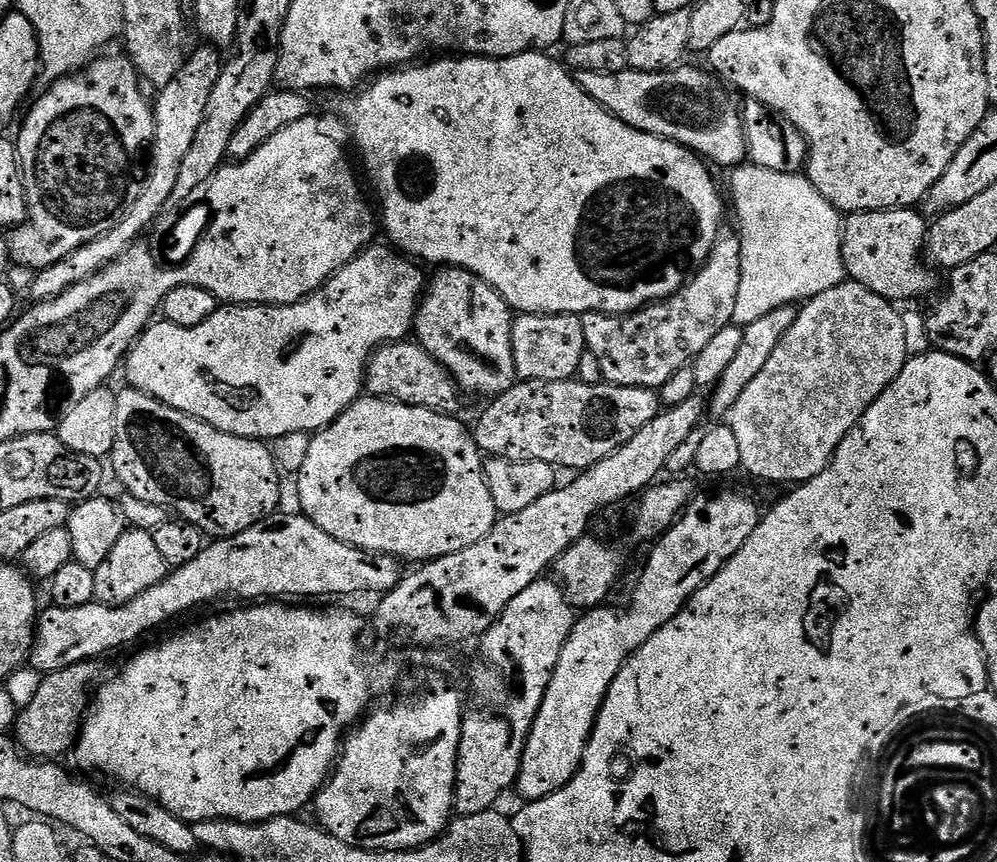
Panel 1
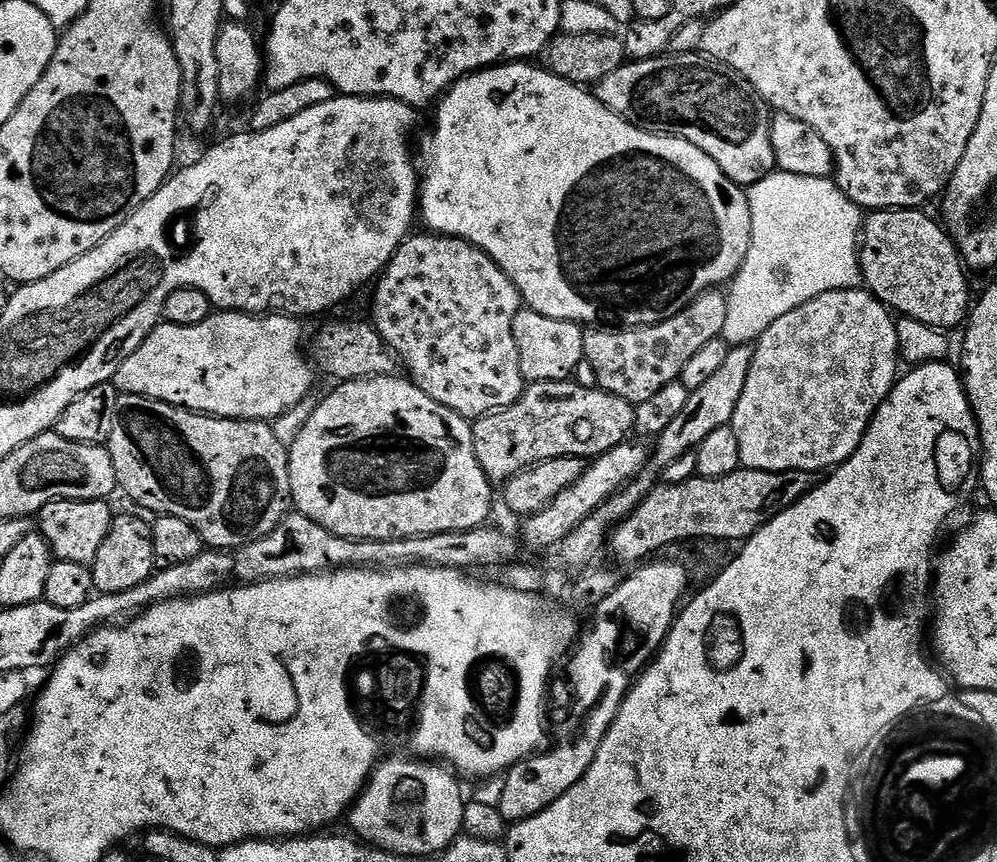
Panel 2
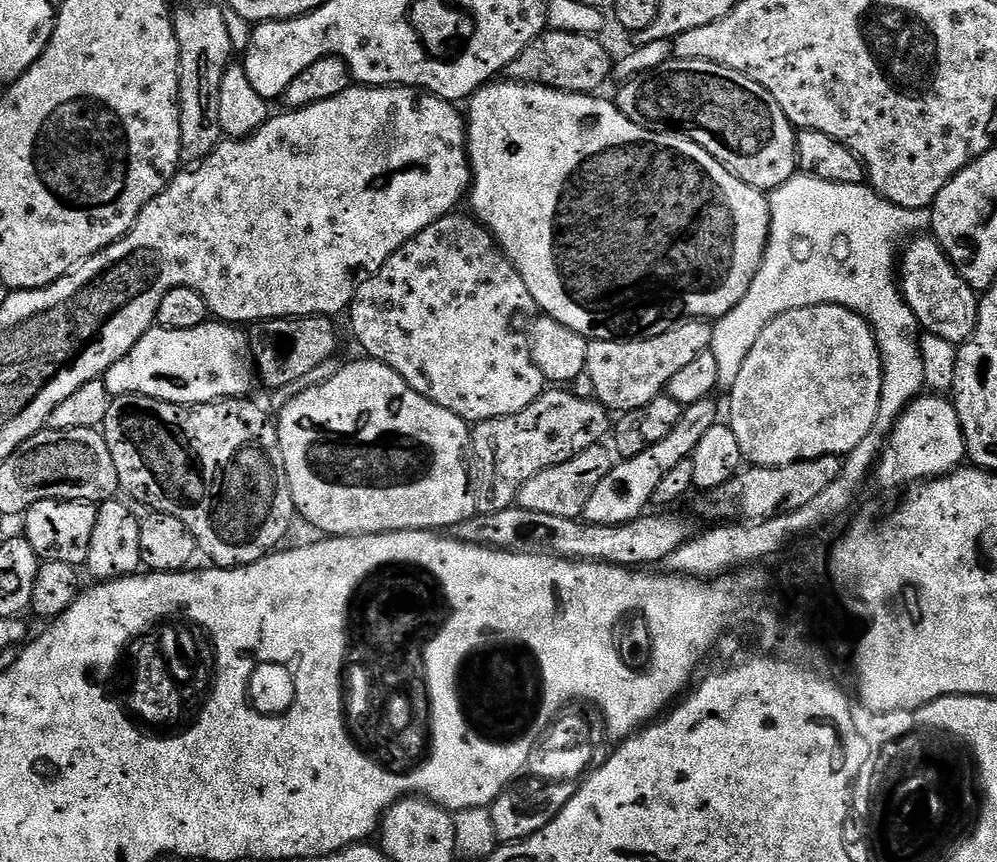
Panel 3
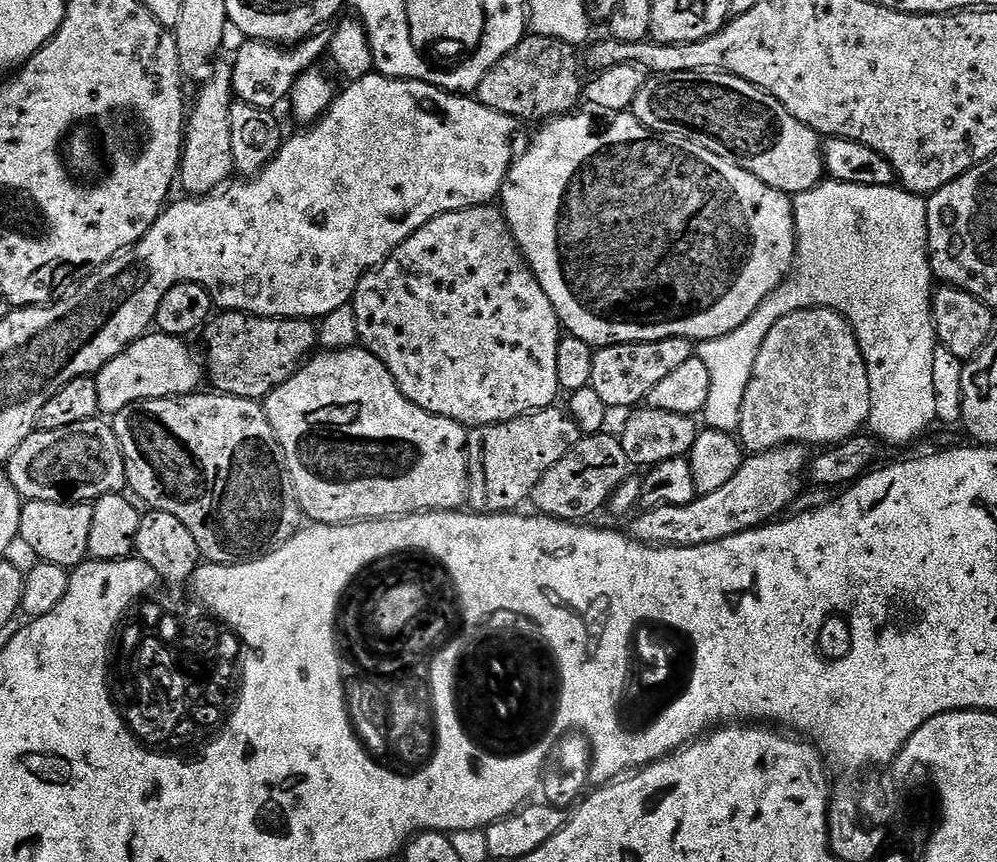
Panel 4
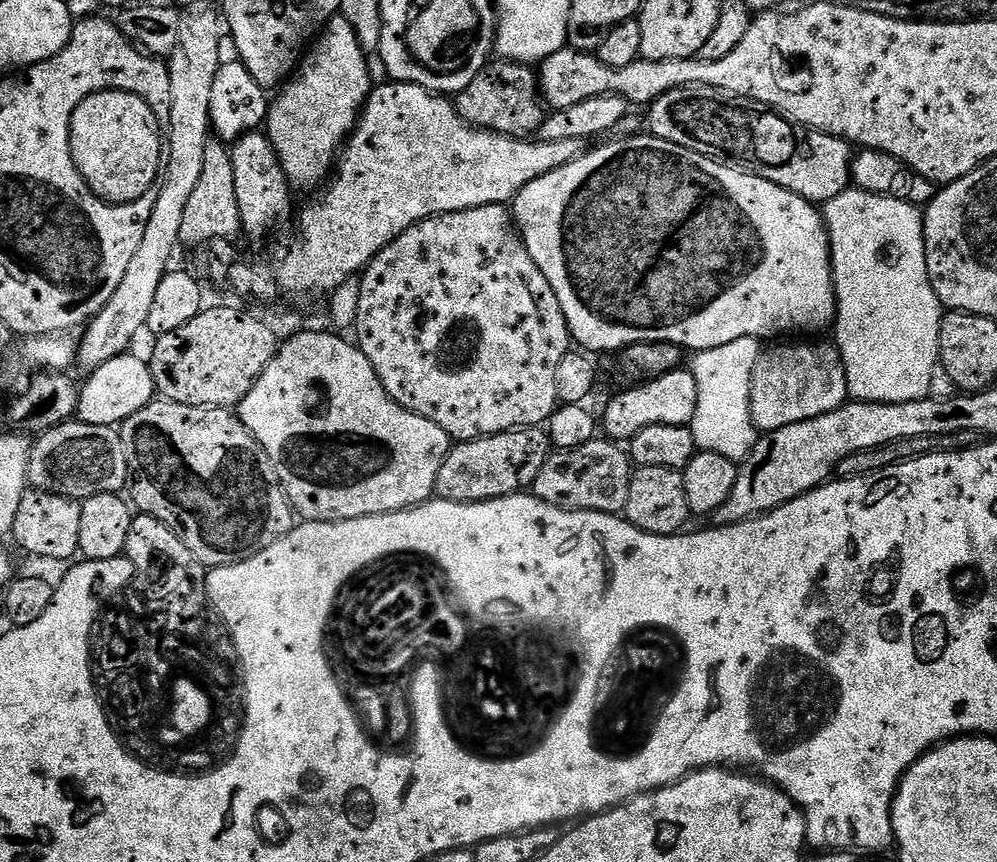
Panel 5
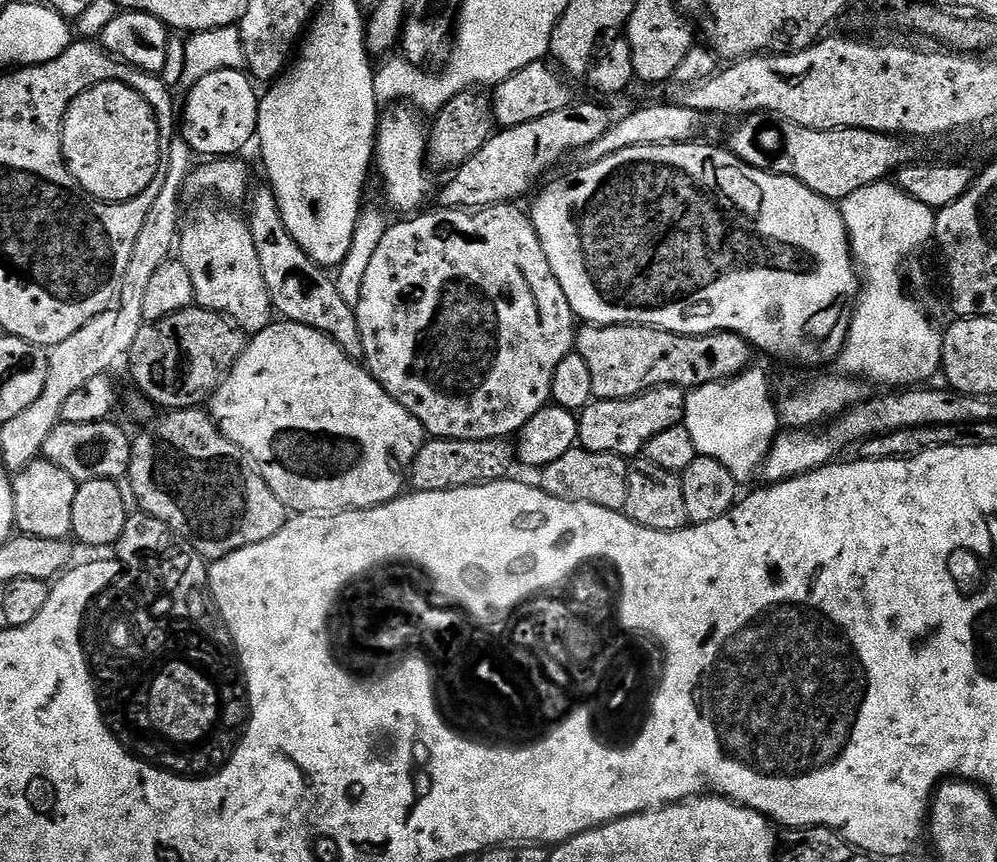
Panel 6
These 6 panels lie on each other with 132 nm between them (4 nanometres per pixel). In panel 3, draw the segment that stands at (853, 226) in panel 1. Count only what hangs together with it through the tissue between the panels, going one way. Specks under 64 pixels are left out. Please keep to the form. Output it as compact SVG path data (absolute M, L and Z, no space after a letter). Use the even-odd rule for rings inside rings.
M928 234L917 235L903 249L898 260L898 279L900 281L900 293L903 294L904 301L910 306L910 310L914 310L916 321L920 323L920 327L925 333L937 335L938 338L944 338L957 346L965 344L972 338L974 330L978 326L981 297L961 278L958 270L952 265L950 258L935 238Z

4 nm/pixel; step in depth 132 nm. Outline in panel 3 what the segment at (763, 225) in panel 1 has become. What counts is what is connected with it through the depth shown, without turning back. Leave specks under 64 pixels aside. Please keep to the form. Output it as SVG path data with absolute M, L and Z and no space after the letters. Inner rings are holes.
M803 174L793 176L782 187L772 191L768 196L768 205L772 221L768 250L762 266L754 282L750 284L746 298L742 298L742 302L730 314L715 321L712 330L710 351L718 361L719 387L731 389L738 378L738 372L742 370L742 364L746 362L746 356L750 354L750 350L754 350L754 342L758 342L758 334L762 334L762 330L766 330L766 326L770 326L774 318L790 310L802 310L806 306L837 304L854 310L872 327L872 333L876 335L880 346L880 356L884 359L884 397L880 399L880 414L884 418L899 416L926 387L923 354L920 349L922 329L916 321L914 310L910 310L900 293L898 257L905 241L929 231L932 223L931 211L927 208L894 206L894 202L879 196L876 189L867 183L835 184Z

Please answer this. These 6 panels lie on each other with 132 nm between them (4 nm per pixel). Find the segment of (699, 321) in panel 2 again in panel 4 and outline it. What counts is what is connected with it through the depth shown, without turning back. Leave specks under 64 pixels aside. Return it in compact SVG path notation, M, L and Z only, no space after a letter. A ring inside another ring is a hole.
M666 338L658 342L638 342L637 344L607 344L594 351L594 366L590 369L590 387L598 393L598 398L606 402L610 410L624 408L632 410L647 401L650 390L658 386L668 375L674 374L694 354L691 340Z

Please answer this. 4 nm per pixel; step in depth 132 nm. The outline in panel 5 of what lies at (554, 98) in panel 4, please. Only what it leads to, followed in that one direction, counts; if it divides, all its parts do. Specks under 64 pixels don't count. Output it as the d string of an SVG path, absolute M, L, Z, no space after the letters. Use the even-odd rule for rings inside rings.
M493 59L474 74L466 90L455 93L454 103L467 124L488 128L507 136L531 137L544 124L546 105L540 95L538 76L529 65L518 60Z

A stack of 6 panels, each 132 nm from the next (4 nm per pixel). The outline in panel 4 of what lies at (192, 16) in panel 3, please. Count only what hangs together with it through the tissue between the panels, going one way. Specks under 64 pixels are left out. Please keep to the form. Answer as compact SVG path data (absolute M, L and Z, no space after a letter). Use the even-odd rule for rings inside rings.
M225 62L213 63L210 71L203 77L204 85L196 96L196 101L191 101L190 111L186 116L184 125L184 153L180 159L180 174L178 177L179 187L184 187L185 193L192 196L207 196L209 192L217 191L233 179L236 163L234 162L234 149L230 143L230 110L234 103L232 90L232 66Z

